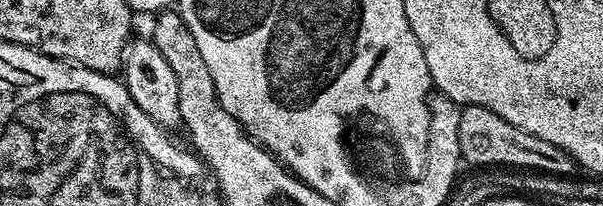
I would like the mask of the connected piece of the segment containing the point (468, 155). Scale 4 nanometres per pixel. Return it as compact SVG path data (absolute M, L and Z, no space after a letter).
M465 105L461 108L461 155L464 162L471 167L510 167L516 171L534 171L552 175L571 175L577 166L569 154L561 151L561 147L553 147L553 143L545 143L545 139L537 139L537 135L529 135L529 131L521 131L521 127L513 127L501 115L493 115L485 107Z

